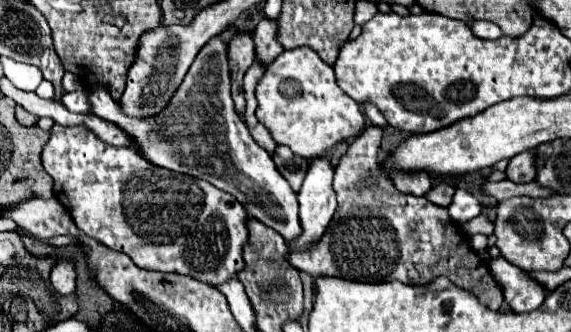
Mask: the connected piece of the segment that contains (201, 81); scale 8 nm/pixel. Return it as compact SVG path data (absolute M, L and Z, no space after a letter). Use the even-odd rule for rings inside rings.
M220 35L212 37L200 49L196 61L178 87L174 101L170 101L162 117L152 117L150 121L130 121L130 117L122 117L110 91L100 83L86 87L86 95L92 113L122 125L122 129L130 129L130 133L138 137L142 155L150 159L150 163L210 181L218 189L232 193L252 217L258 217L258 221L278 231L286 241L292 241L298 235L300 221L296 193L278 173L270 153L250 137L246 123L234 109L228 43Z

